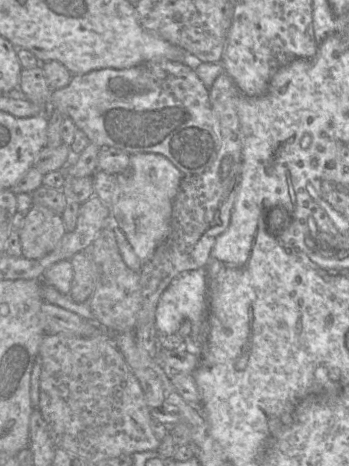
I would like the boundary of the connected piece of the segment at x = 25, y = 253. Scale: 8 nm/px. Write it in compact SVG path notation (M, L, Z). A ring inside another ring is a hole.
M32 205L20 229L22 257L40 259L52 252L67 232L61 214Z

